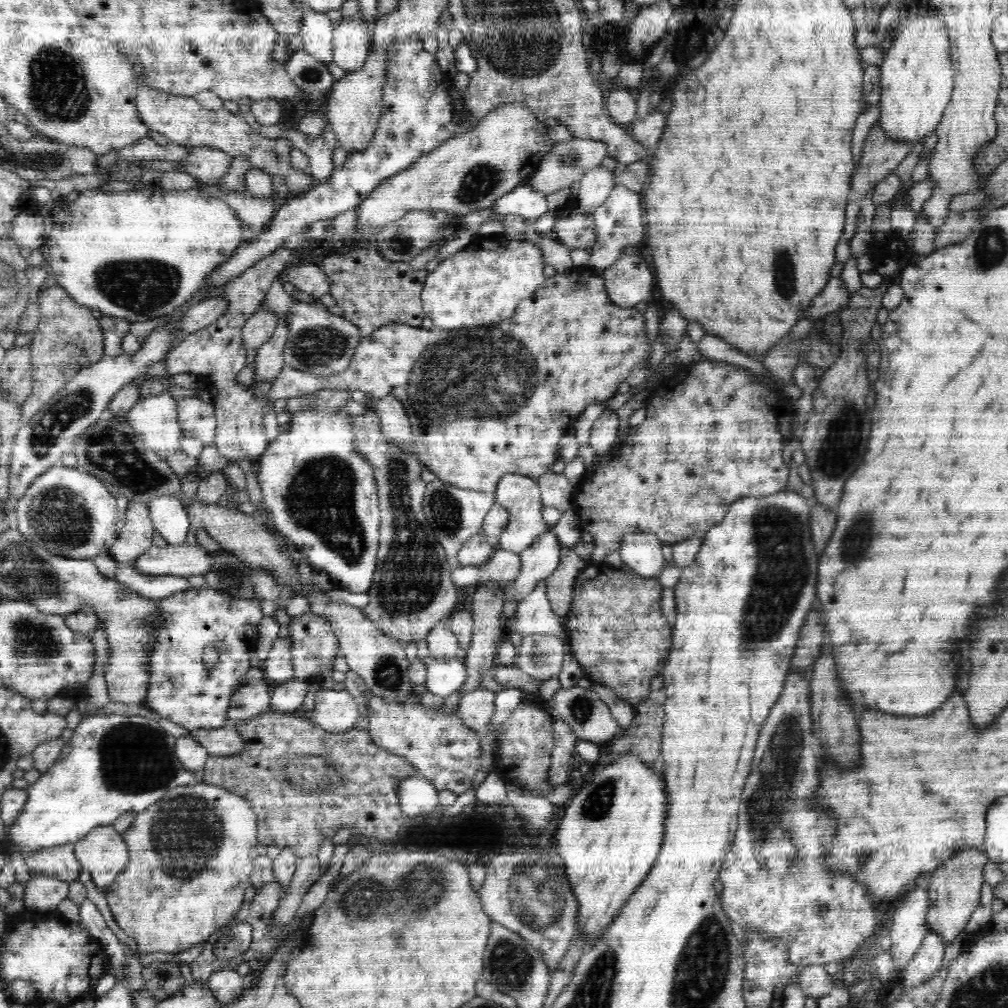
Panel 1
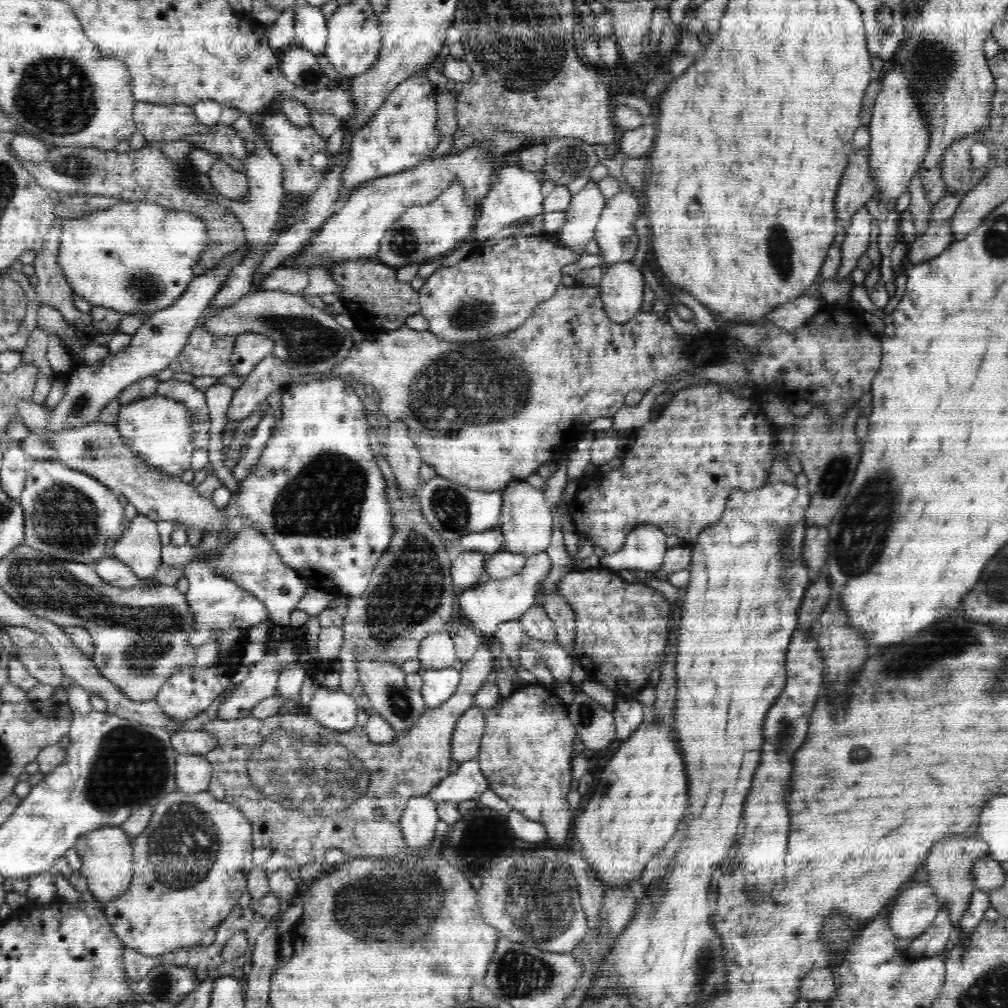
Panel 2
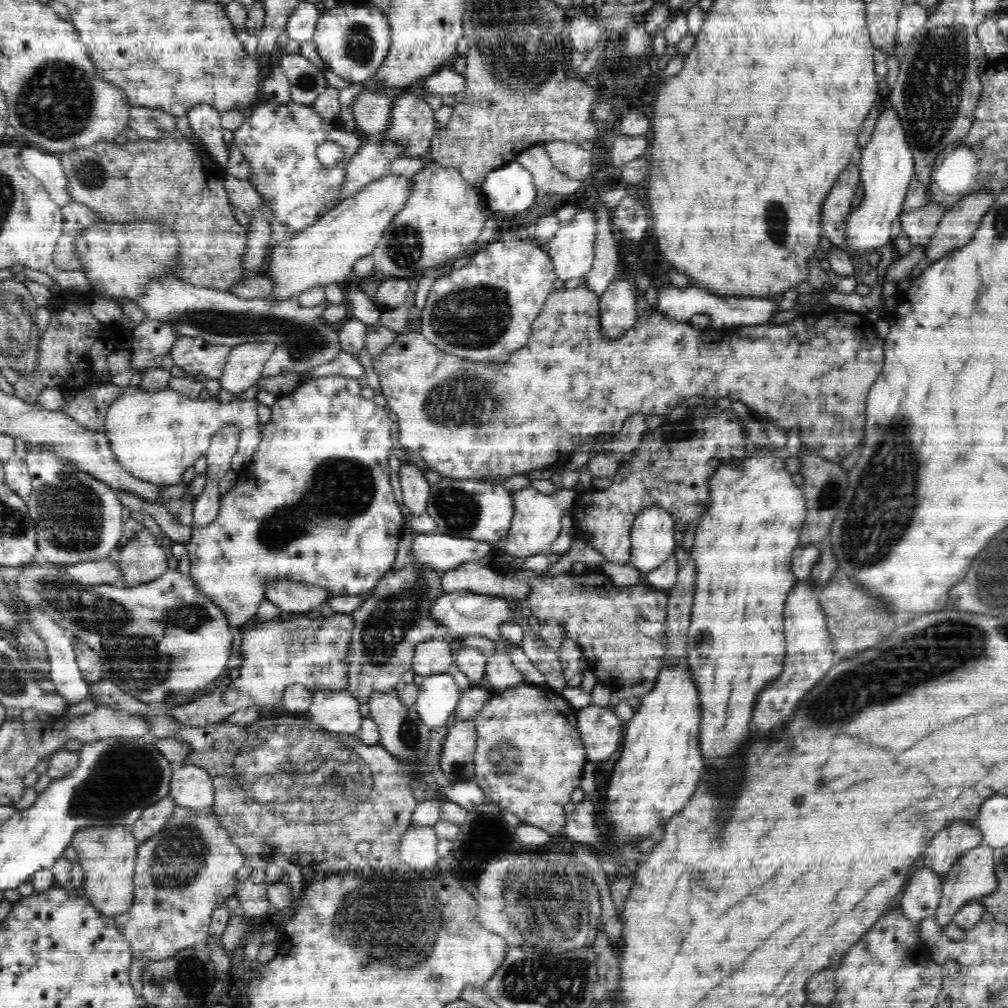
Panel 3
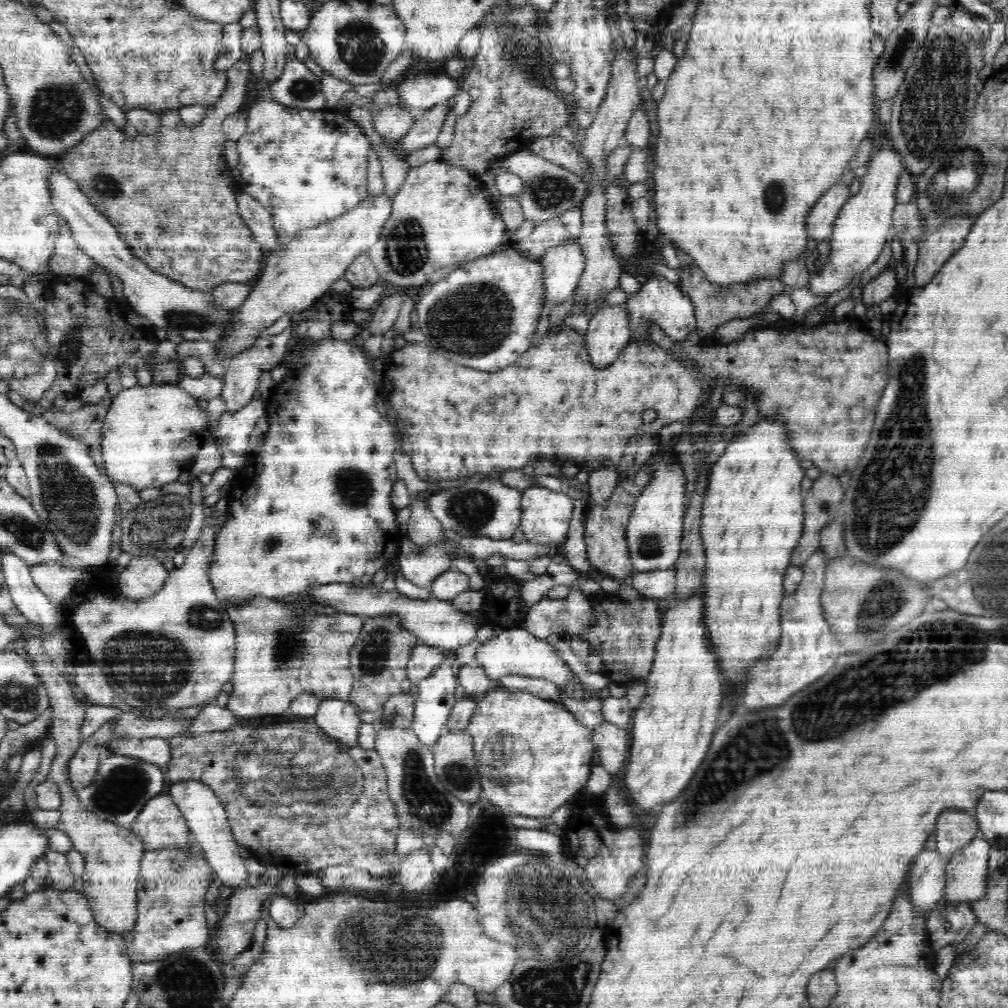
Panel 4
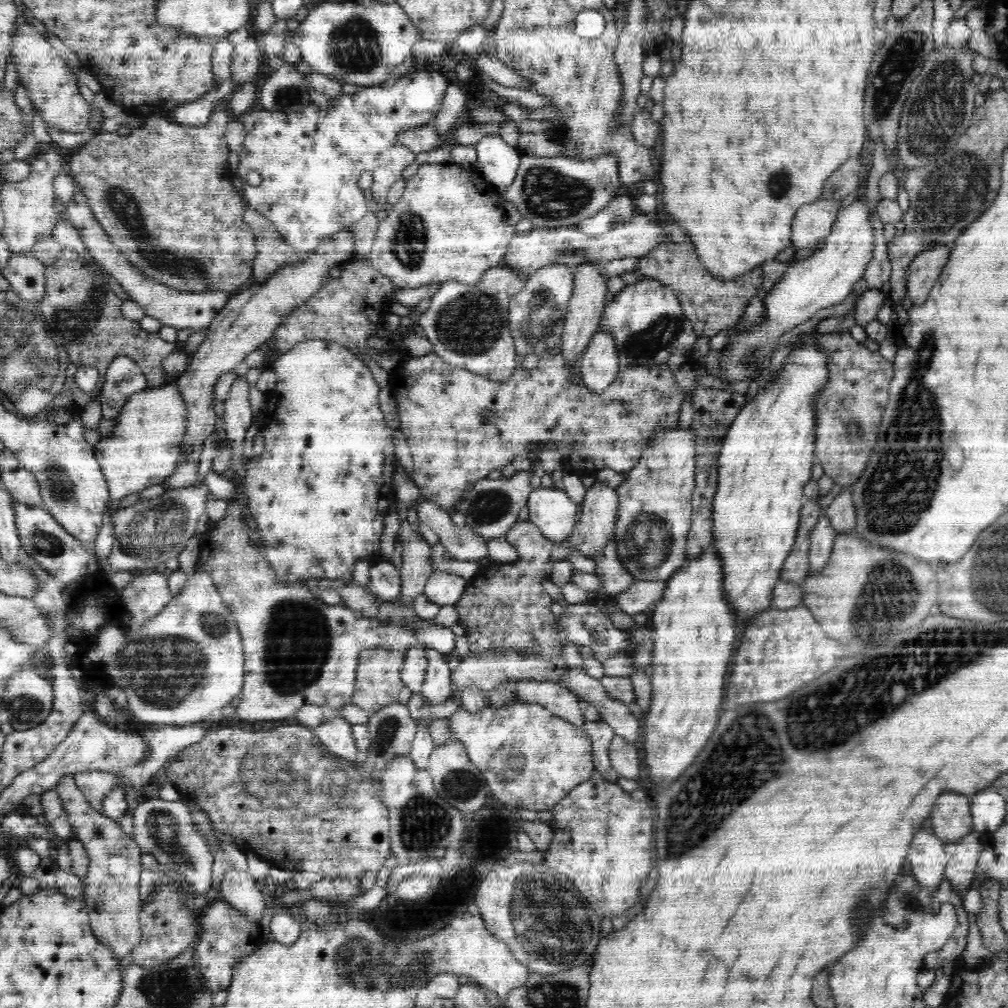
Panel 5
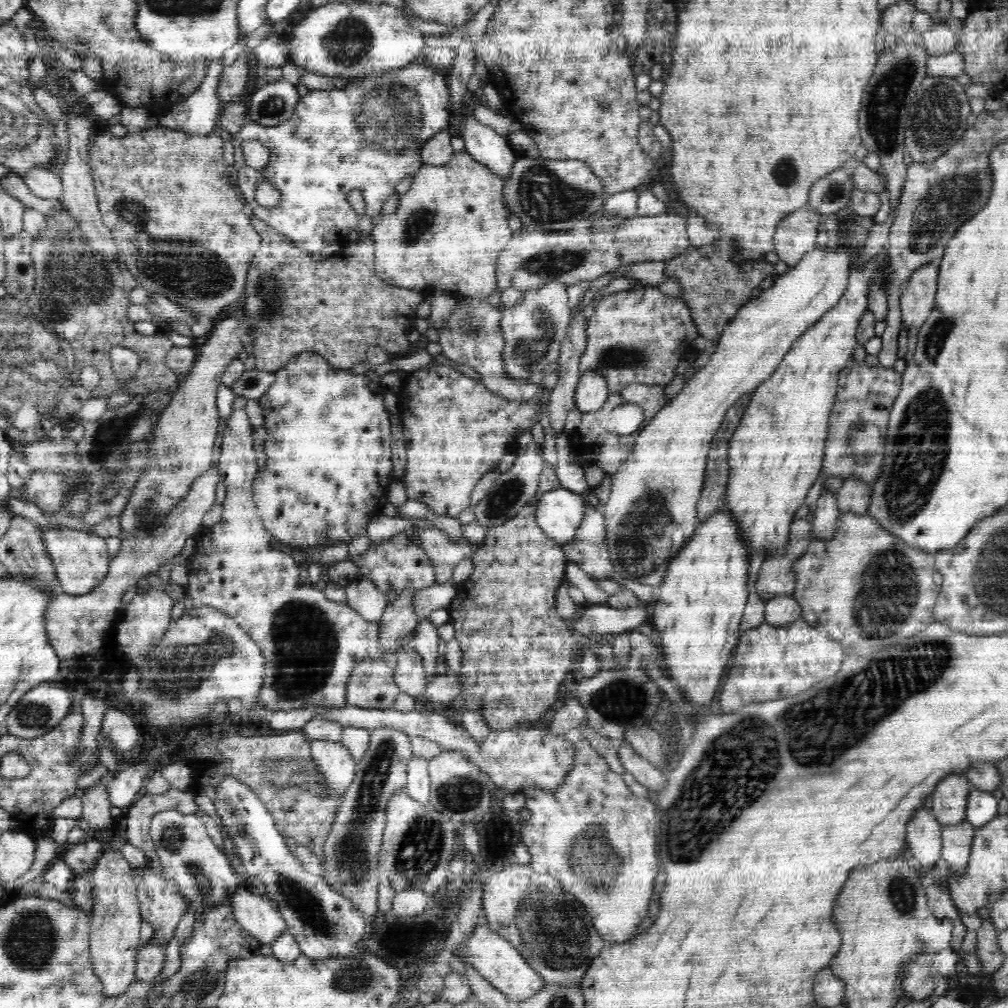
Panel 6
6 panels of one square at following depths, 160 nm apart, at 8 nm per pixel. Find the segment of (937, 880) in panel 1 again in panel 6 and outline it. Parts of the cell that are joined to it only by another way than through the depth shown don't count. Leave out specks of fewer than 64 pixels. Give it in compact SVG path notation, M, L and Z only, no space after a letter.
M944 776L944 780L934 788L932 811L942 826L954 826L966 818L969 794L969 780L964 776Z

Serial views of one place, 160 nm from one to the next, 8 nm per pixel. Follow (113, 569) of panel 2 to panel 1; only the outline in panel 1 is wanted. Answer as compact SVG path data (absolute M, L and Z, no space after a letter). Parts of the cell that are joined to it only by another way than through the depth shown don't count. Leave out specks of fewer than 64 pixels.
M118 566L115 579L130 587L130 589L134 589L143 598L152 601L170 597L178 592L188 591L193 588L186 577L171 575L147 576L127 566Z

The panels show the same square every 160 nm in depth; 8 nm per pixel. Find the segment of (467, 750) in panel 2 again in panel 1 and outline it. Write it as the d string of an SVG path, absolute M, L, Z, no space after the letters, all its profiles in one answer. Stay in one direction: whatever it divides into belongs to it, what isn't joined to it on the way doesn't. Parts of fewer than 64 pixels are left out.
M479 687L462 696L456 713L469 728L482 731L482 728L490 722L494 709L495 692Z

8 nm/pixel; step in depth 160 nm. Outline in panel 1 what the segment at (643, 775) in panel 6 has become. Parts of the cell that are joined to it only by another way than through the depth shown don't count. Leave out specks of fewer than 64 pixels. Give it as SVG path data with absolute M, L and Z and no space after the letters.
M587 682L574 688L561 688L552 699L544 702L544 707L553 720L567 722L579 740L595 743L610 742L619 736L622 730L619 722L612 716L608 705L588 687Z

